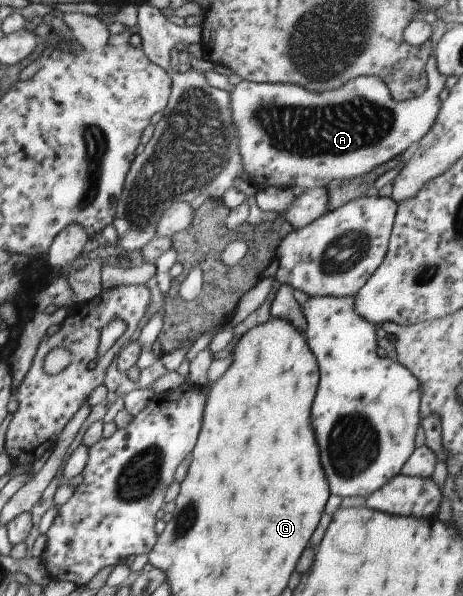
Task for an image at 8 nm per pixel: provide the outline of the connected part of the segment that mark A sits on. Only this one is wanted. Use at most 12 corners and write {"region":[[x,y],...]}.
{"region":[[372,75],[323,92],[229,90],[245,174],[327,188],[407,155],[447,77],[421,96]]}

